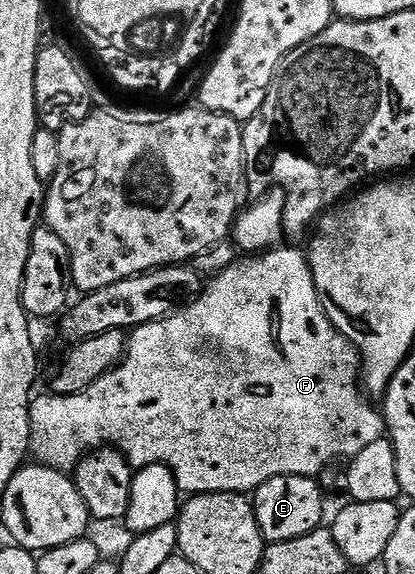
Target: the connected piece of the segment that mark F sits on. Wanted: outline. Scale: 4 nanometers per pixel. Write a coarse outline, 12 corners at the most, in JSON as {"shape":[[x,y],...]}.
{"shape":[[307,255],[232,264],[37,395],[30,452],[184,494],[319,477],[386,432]]}

